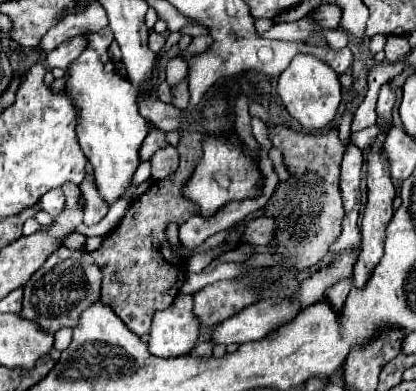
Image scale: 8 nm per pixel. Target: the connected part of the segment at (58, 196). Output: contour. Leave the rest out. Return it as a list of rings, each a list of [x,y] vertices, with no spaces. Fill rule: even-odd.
[[[54,188],[54,190],[48,190],[42,198],[40,198],[40,208],[46,210],[50,216],[58,214],[64,206],[64,194],[62,194],[62,188]]]

